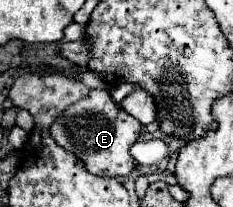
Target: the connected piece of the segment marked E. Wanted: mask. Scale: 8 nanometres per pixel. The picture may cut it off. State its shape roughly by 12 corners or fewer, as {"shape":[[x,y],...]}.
{"shape":[[95,89],[53,123],[95,175],[127,177],[141,123]]}

